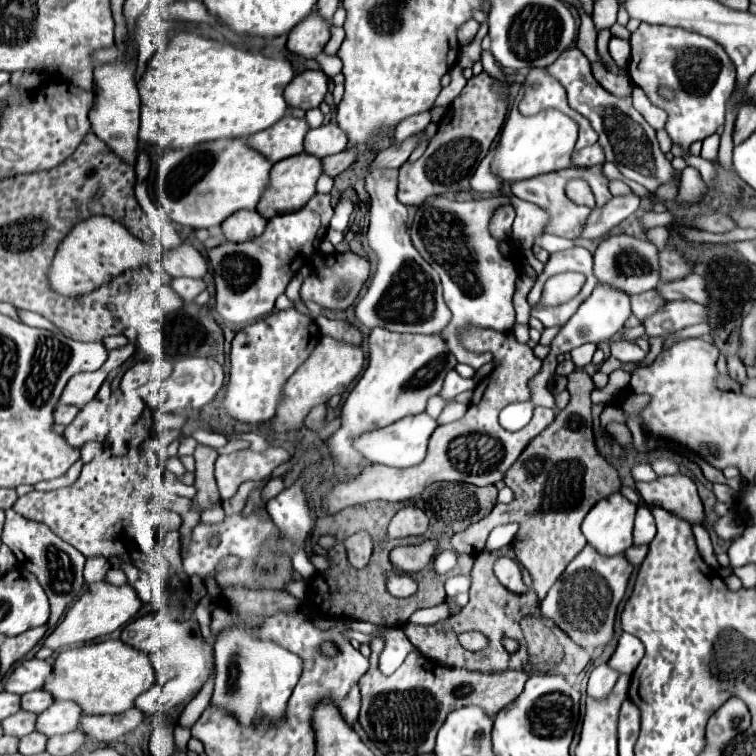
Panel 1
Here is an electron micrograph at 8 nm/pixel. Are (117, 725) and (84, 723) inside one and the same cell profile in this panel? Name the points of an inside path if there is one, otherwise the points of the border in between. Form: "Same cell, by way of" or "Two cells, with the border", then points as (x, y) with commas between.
Same cell, by way of (101, 724)

